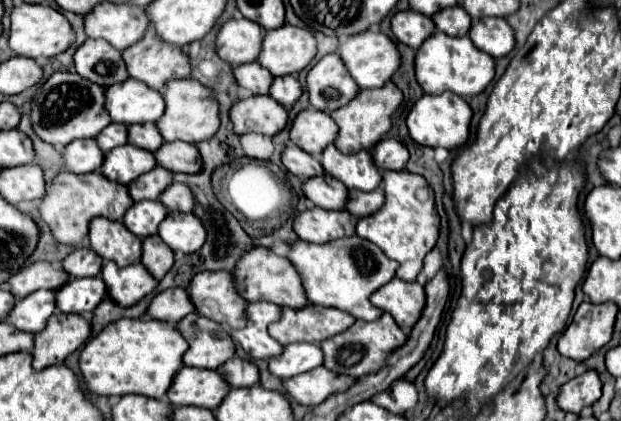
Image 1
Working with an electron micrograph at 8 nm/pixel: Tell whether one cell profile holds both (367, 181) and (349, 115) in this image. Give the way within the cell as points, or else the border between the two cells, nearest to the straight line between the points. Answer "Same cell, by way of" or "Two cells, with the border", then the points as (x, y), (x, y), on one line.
Two cells, with the border (333, 144), (335, 144), (336, 148), (339, 151), (341, 151), (341, 153), (344, 154), (356, 153), (362, 150), (370, 150)

